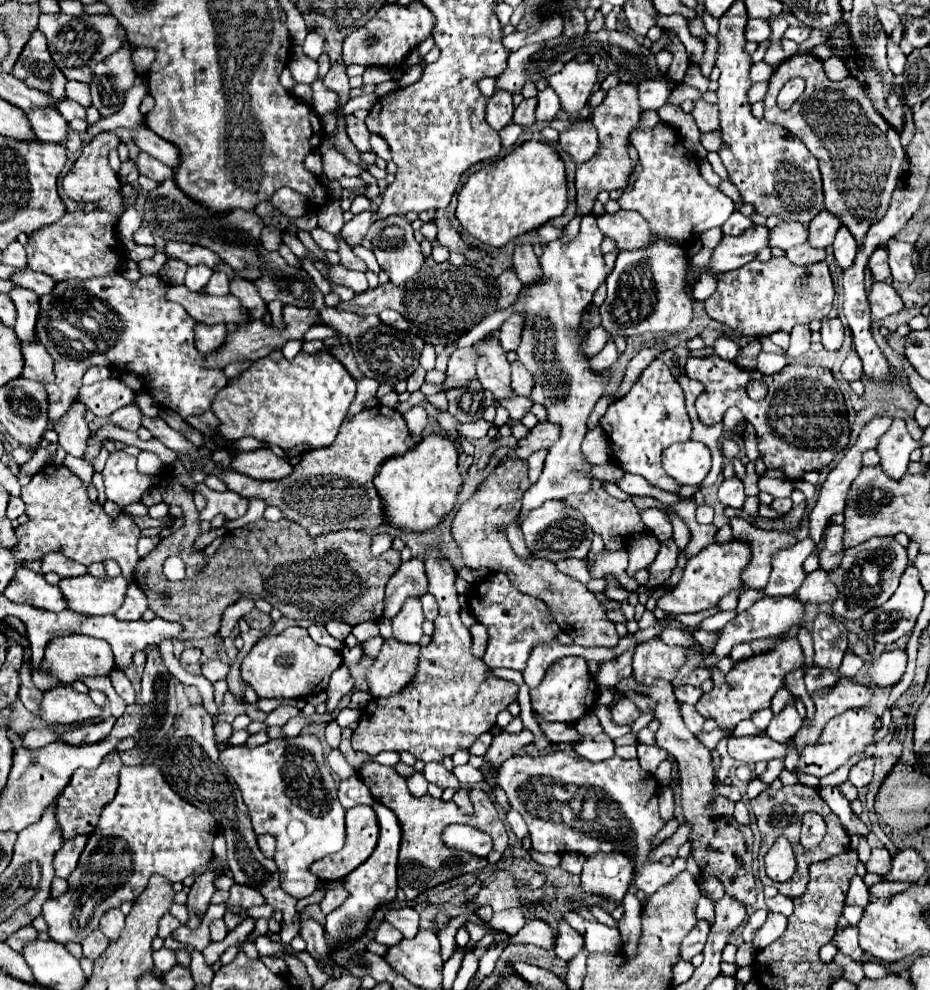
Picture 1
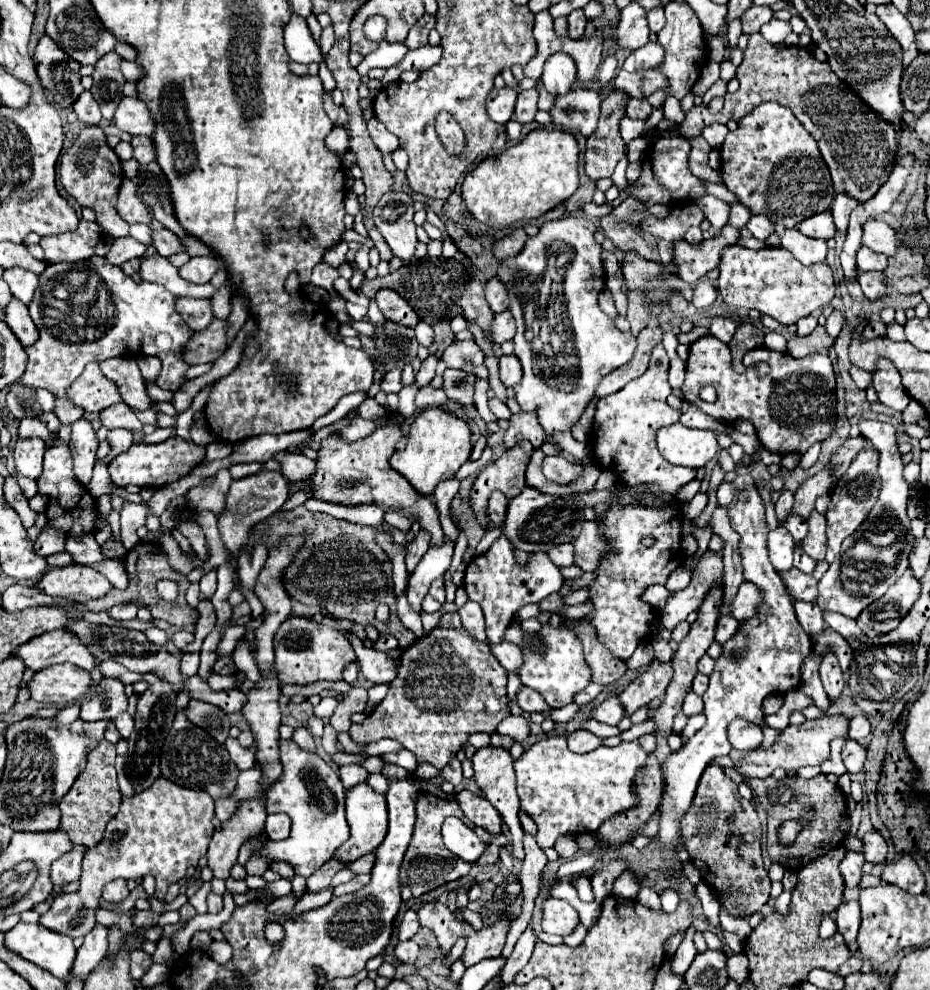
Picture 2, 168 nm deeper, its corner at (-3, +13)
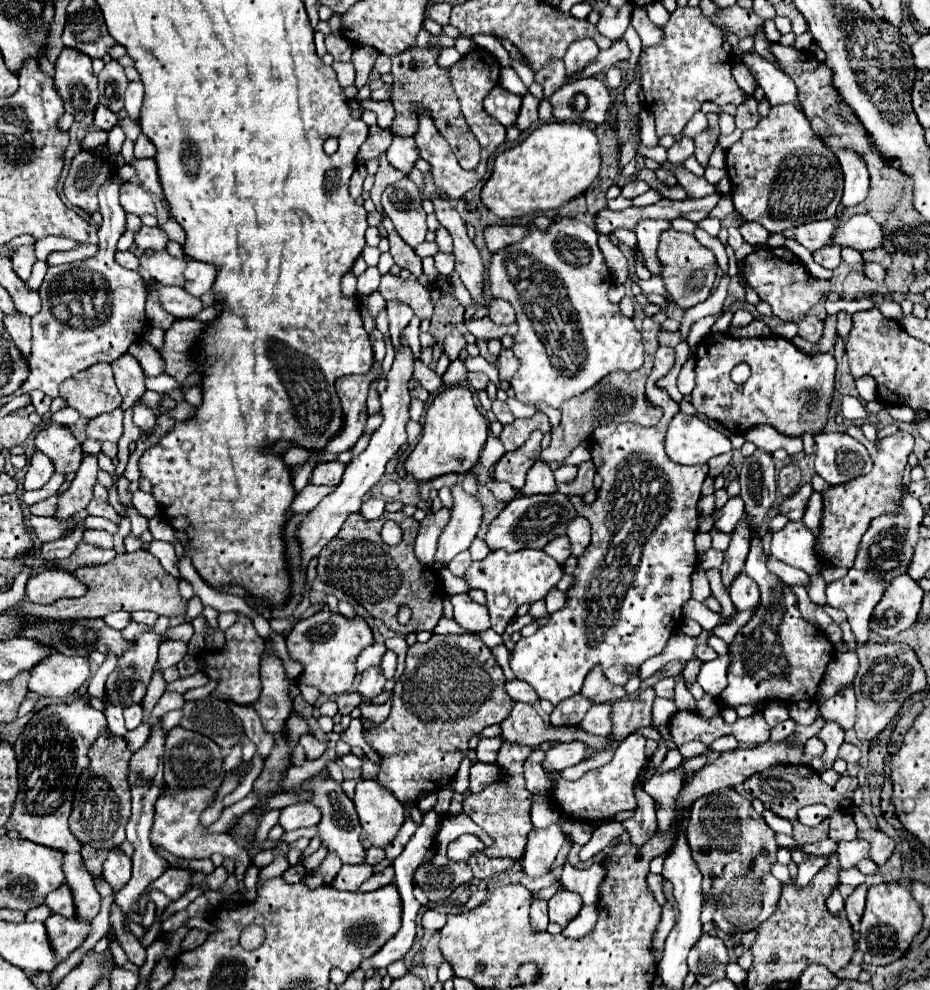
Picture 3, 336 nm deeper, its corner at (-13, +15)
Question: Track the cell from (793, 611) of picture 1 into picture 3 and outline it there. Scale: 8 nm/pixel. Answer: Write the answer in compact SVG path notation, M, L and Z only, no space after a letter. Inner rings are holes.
M741 572L729 586L729 596L737 610L749 610L759 602L759 588L749 576L745 576L745 572Z

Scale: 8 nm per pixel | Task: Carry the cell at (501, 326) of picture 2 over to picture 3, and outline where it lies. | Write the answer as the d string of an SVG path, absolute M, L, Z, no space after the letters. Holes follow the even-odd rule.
M469 318L469 320L465 320L465 326L475 338L501 338L505 334L513 336L517 332L517 324L497 326L489 318Z

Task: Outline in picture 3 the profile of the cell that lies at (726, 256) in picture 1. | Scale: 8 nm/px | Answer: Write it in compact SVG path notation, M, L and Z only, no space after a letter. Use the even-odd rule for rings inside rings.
M673 228L665 230L659 240L657 256L661 260L659 276L663 278L669 302L673 302L677 308L687 310L699 302L705 302L711 296L711 288L717 274L717 260L711 258L711 250L701 246L693 234L677 232Z

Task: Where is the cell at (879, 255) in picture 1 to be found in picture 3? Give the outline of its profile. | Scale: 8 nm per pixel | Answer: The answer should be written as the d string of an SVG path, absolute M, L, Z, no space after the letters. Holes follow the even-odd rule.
M883 248L869 250L863 254L863 258L865 258L865 262L875 262L875 264L881 264L883 268L889 268L889 264L891 264L891 256Z

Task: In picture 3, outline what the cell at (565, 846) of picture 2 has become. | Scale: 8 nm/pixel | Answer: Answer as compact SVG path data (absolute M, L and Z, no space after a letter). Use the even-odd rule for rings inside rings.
M603 822L591 836L591 840L581 848L581 860L589 860L601 850L605 850L615 838L619 838L625 832L625 828L619 822Z

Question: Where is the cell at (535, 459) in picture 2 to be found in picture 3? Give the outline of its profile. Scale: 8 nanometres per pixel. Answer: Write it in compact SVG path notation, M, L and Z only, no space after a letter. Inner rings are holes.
M535 462L525 478L523 488L517 490L517 496L535 496L535 494L553 494L557 490L553 470L545 462Z

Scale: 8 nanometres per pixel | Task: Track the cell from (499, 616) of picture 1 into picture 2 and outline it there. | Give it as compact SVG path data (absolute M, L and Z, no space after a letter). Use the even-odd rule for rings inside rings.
M501 536L483 556L473 558L465 570L465 590L469 600L477 602L483 608L487 624L487 640L491 644L501 644L507 626L515 620L515 614L521 606L541 602L551 592L557 592L563 584L559 568L547 558L547 554L537 552L529 566L519 566L511 554L509 542Z

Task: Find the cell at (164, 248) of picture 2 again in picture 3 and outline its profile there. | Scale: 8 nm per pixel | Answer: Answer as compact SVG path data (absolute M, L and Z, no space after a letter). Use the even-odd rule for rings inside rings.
M141 226L139 232L135 234L135 246L139 252L145 252L145 250L165 250L165 244L167 244L167 234L161 232L157 226L155 228L149 228L149 226Z

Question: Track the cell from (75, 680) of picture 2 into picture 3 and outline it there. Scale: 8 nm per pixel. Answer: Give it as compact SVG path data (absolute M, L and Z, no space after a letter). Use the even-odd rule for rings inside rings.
M59 652L49 654L45 660L33 666L29 678L29 690L39 696L65 698L75 694L89 676L89 660L83 656L63 656Z

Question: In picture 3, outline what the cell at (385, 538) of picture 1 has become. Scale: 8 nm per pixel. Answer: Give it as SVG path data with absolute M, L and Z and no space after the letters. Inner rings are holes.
M369 498L363 506L361 506L361 516L365 516L367 520L375 520L375 518L379 518L381 514L385 512L385 500L381 500L381 498Z

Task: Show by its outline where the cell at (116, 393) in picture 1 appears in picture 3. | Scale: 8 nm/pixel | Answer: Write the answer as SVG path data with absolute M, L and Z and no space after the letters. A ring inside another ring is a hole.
M107 362L93 364L85 372L61 382L59 396L87 420L121 406L121 394Z

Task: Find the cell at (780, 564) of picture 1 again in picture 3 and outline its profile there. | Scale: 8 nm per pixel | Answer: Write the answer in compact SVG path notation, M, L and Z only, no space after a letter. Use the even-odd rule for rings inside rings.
M789 522L783 530L773 534L771 556L777 560L801 568L807 574L819 572L819 560L813 550L815 536L803 522Z

